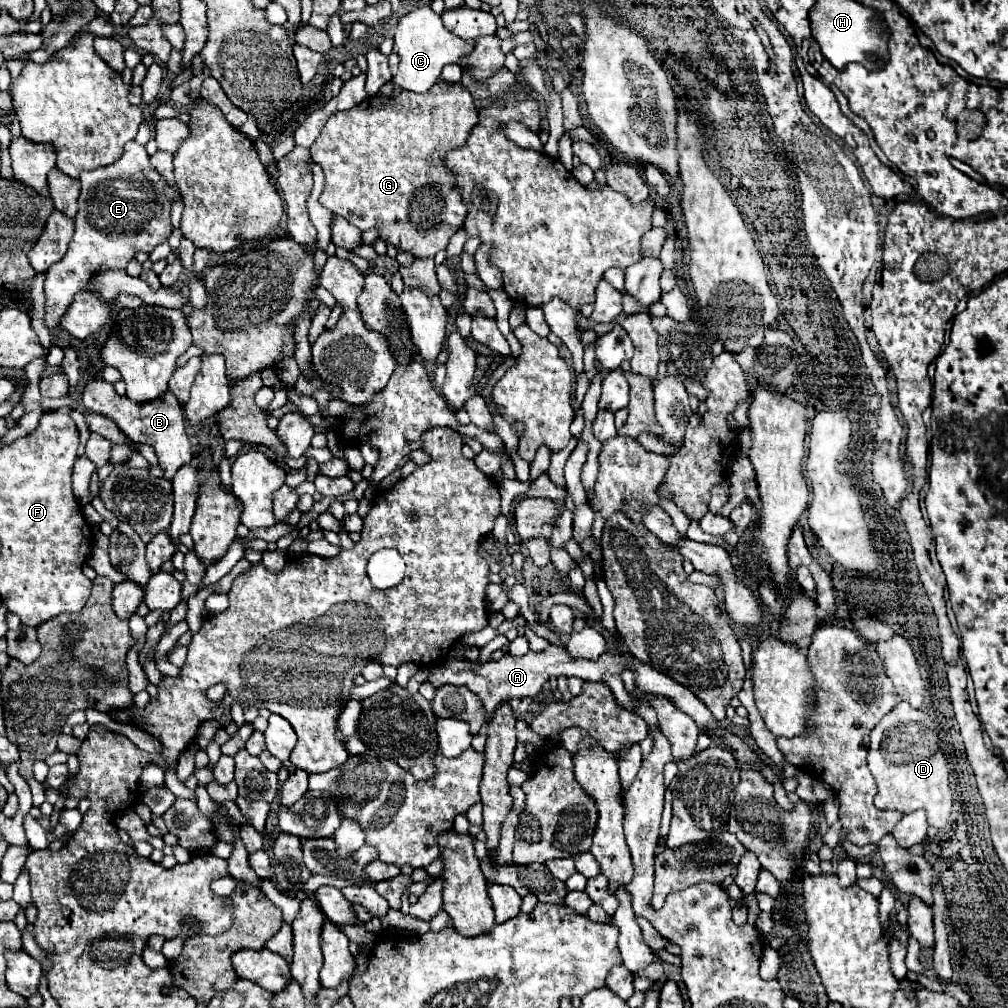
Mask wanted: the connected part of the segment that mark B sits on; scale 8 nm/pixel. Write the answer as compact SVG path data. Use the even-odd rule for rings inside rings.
M94 380L90 382L84 392L82 392L82 406L88 412L94 414L102 414L110 420L114 420L118 424L118 428L134 442L144 442L144 444L152 444L158 456L158 464L160 470L164 472L166 480L172 480L174 474L186 466L186 462L190 462L194 458L192 452L192 444L188 440L186 428L184 428L184 412L180 402L174 398L174 394L168 390L166 394L162 394L160 398L156 398L154 402L144 402L144 404L136 404L132 400L128 400L126 396L118 396L114 386L106 380Z

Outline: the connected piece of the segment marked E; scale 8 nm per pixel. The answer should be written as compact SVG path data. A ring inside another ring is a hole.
M136 142L126 144L124 154L114 164L82 172L80 182L82 192L78 198L76 232L70 240L70 248L66 256L46 272L44 324L52 334L52 344L62 340L64 332L60 322L66 306L70 306L74 294L86 290L94 272L126 268L136 252L152 252L154 246L164 242L172 232L170 202L174 200L174 192L150 166L144 146ZM118 180L132 180L136 186L116 186Z

